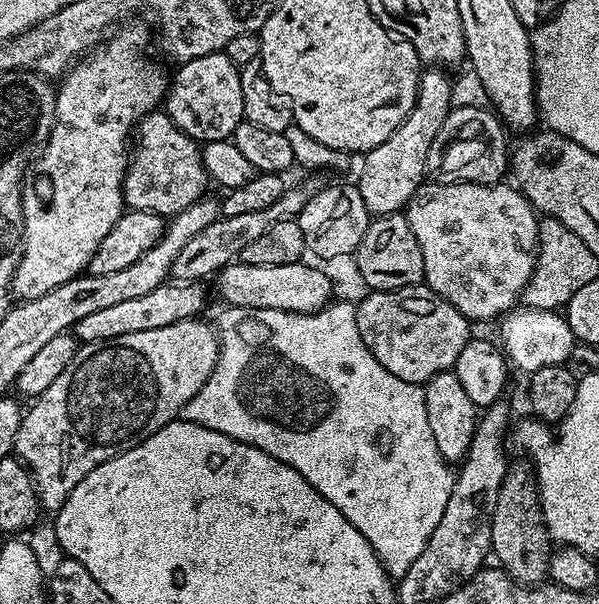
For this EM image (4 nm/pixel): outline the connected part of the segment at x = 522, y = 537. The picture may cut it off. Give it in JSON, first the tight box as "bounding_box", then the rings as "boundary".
{"bounding_box":[492,461,554,586],"boundary":[[[513,461],[502,480],[498,504],[494,504],[492,517],[492,554],[500,561],[497,562],[499,569],[513,582],[535,586],[548,578],[548,559],[554,546],[544,526],[536,471],[527,461],[524,462]]]}

